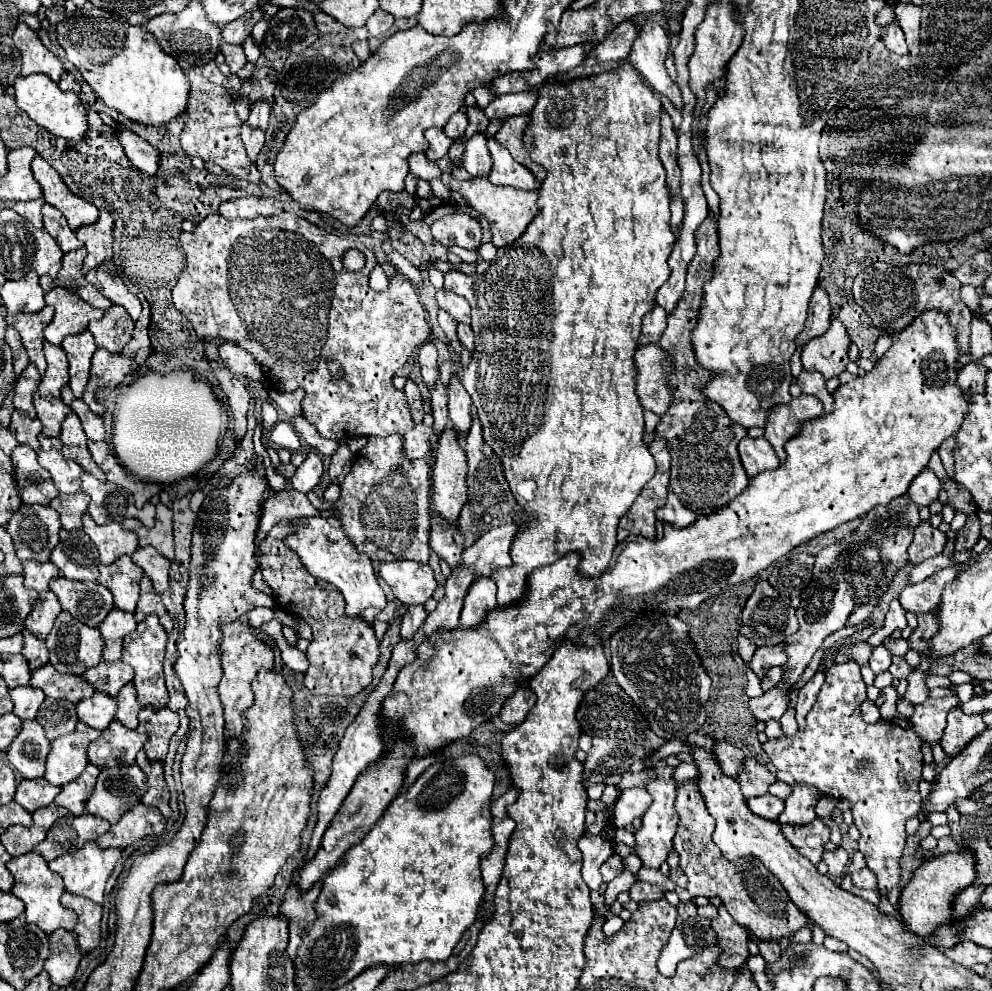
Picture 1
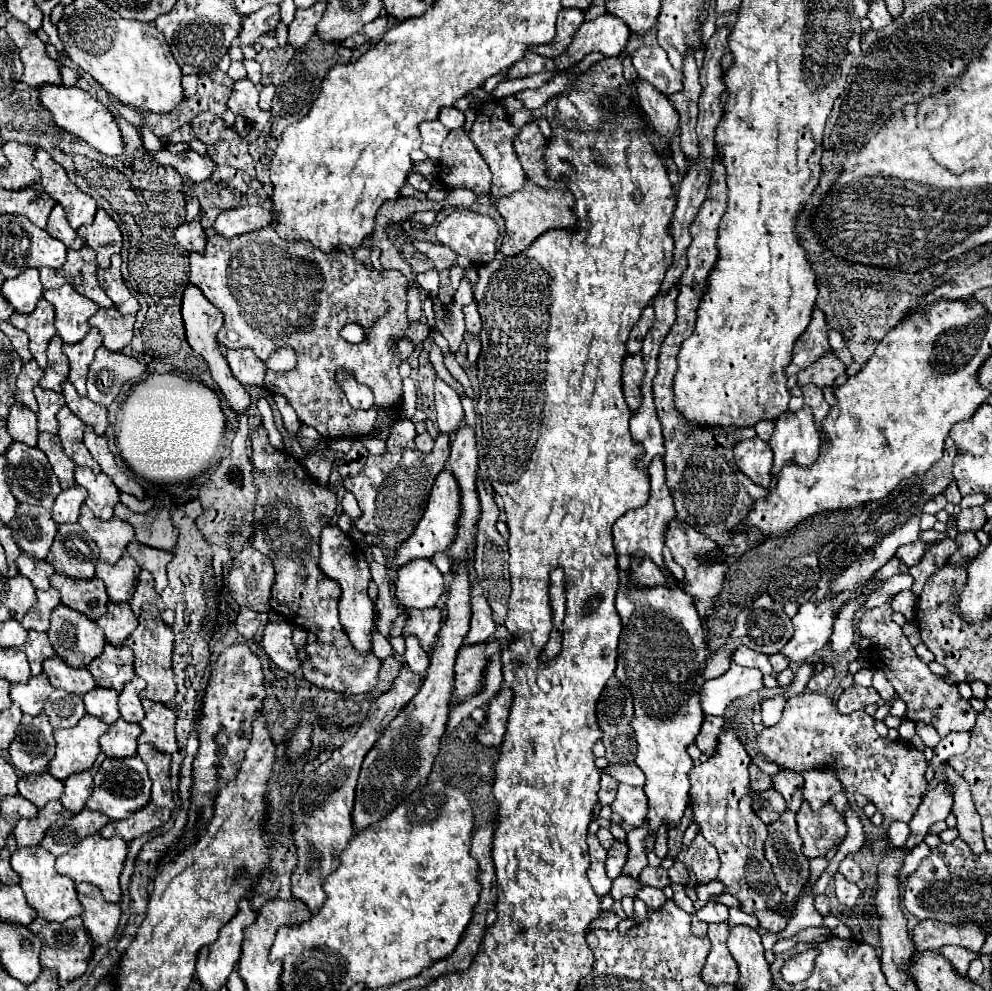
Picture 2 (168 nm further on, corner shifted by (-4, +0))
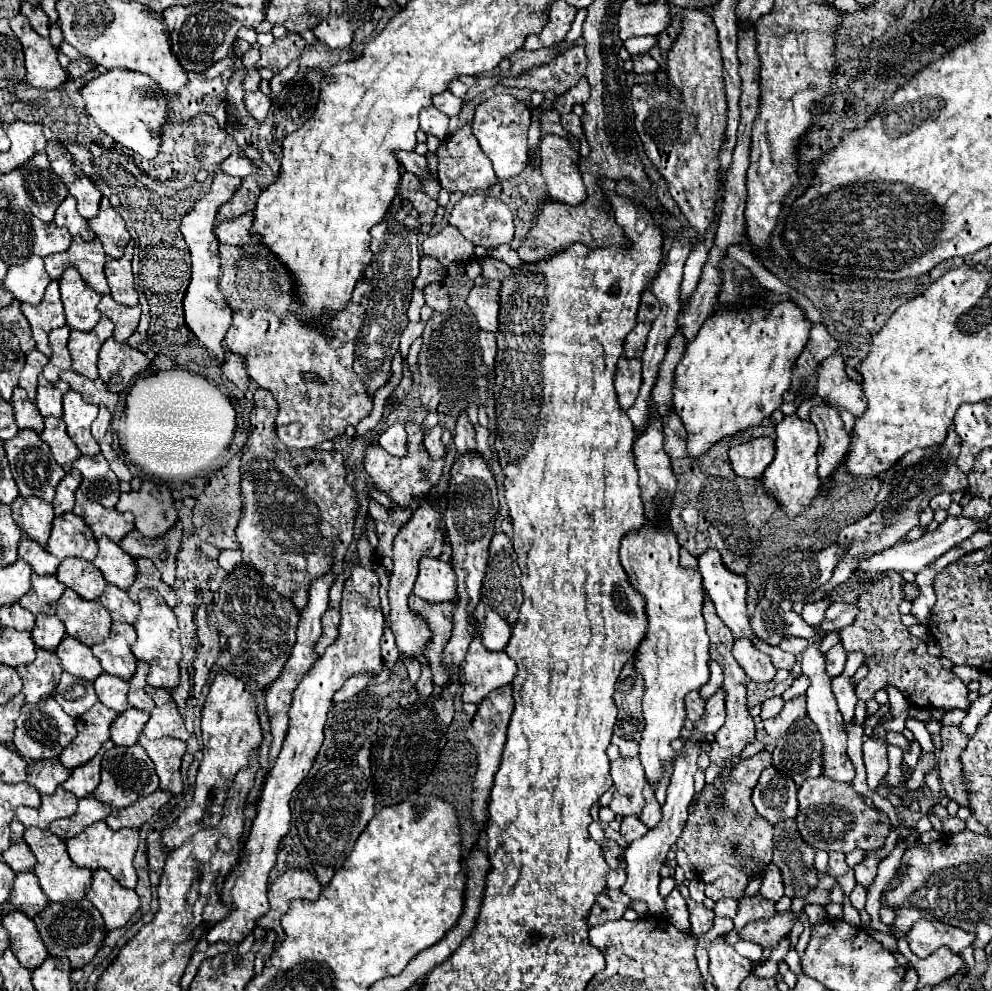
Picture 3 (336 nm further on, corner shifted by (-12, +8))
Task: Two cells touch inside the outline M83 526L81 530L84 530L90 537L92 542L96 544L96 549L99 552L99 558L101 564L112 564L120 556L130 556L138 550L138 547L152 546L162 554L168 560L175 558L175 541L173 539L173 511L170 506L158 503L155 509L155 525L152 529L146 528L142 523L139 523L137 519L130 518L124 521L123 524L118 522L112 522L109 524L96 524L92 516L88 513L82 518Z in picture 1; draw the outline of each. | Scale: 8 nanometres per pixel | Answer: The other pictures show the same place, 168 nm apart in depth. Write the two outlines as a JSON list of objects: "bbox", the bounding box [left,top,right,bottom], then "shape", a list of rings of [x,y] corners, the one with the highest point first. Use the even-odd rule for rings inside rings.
[{"bbox":[122,503,175,560],"shape":[[[158,503],[155,509],[155,525],[152,529],[146,528],[134,518],[125,520],[122,525],[125,529],[135,532],[139,547],[152,546],[168,560],[175,558],[173,511],[170,506]]]},{"bbox":[82,513,138,564],"shape":[[[88,513],[82,518],[84,530],[96,544],[101,564],[112,564],[120,556],[130,556],[138,550],[138,538],[133,530],[125,529],[121,523],[96,524]]]}]

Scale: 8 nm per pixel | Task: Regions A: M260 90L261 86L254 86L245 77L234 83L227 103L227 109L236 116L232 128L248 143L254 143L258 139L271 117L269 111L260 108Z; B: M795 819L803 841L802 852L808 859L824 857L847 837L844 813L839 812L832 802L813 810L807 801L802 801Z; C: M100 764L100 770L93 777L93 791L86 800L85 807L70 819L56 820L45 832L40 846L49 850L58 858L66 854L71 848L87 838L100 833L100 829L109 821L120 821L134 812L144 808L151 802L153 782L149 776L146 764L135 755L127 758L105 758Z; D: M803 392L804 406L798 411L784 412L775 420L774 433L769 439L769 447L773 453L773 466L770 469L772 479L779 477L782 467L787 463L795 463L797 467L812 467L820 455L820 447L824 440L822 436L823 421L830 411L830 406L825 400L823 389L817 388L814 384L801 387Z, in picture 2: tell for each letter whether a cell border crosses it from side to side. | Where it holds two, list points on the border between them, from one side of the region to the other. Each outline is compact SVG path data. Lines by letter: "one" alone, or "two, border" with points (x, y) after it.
A: one
B: one
C: two, border (85, 807), (101, 811), (110, 820)
D: two, border (804, 405), (811, 411), (813, 422), (820, 430)

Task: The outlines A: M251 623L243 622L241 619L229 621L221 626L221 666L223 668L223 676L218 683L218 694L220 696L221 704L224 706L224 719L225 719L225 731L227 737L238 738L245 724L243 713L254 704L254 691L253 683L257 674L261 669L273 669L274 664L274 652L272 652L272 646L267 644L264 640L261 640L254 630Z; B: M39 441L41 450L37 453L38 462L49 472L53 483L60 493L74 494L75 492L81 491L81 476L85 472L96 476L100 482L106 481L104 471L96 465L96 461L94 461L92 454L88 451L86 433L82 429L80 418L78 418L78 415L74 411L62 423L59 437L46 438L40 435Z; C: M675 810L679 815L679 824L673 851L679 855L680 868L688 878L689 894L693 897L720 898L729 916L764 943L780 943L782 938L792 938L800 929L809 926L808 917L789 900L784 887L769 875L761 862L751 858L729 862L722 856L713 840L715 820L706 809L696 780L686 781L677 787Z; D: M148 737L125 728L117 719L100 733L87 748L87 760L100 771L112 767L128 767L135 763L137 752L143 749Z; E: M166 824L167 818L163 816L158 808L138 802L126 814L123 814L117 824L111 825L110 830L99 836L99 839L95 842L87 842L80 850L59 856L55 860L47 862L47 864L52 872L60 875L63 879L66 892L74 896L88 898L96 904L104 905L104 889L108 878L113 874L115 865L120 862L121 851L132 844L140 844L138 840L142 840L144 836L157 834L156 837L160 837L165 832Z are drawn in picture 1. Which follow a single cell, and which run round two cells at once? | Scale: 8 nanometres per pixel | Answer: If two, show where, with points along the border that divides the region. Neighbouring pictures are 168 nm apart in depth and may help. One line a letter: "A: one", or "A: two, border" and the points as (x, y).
A: one
B: two, border (59, 436), (62, 445), (61, 453), (65, 457), (73, 459), (85, 471)
C: one
D: one
E: two, border (95, 841), (101, 848), (116, 847), (120, 851)

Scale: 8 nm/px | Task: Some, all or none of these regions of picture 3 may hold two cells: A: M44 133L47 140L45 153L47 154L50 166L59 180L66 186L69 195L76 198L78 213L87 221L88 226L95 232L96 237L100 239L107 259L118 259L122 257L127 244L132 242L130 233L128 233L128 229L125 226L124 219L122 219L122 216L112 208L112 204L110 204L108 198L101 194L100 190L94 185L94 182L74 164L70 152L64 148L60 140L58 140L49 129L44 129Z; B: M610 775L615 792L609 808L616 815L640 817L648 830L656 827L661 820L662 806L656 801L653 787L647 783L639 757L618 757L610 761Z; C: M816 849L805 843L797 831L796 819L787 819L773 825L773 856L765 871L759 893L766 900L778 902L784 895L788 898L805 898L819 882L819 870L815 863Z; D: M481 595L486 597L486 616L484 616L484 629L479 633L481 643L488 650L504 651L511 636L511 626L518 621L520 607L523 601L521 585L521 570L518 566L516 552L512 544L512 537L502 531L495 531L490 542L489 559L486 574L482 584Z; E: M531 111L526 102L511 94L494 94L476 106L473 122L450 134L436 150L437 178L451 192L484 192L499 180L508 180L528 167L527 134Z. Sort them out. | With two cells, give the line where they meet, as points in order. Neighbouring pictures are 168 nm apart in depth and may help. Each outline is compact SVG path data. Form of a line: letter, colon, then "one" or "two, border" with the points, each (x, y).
A: two, border (103, 196), (99, 201), (96, 215), (87, 221)
B: two, border (646, 782), (642, 791), (644, 803), (641, 807), (640, 816)
C: two, border (771, 864), (778, 869), (781, 875), (784, 894)
D: two, border (487, 608), (494, 609), (510, 626)
E: two, border (471, 125), (471, 130), (480, 149), (492, 163), (497, 180)

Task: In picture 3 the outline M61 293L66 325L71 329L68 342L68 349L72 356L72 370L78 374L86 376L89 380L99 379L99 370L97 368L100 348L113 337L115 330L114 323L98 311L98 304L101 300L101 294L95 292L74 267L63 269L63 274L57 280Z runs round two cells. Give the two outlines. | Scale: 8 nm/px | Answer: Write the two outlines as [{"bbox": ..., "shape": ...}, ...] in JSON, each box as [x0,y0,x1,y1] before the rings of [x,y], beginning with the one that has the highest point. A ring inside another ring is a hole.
[{"bbox":[57,267,101,331],"shape":[[[74,267],[64,268],[57,281],[66,325],[78,331],[89,331],[96,327],[101,318],[101,312],[98,311],[101,294],[90,288]]]},{"bbox":[68,315,114,380],"shape":[[[103,315],[92,330],[71,330],[68,349],[72,356],[72,370],[89,380],[99,379],[97,364],[100,348],[113,337],[114,330],[114,323]]]}]

